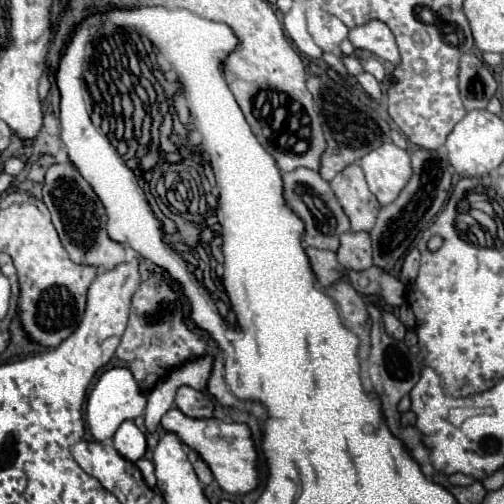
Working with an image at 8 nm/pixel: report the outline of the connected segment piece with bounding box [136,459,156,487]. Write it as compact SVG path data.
M140 459L136 465L138 465L138 469L142 471L142 475L144 475L144 479L148 481L148 485L152 485L152 487L154 487L154 485L156 485L156 477L154 477L154 465L152 465L148 459Z

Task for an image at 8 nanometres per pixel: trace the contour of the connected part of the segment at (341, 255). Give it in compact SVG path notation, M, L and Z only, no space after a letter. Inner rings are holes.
M348 231L344 237L340 237L340 249L338 249L338 261L346 269L364 271L372 267L372 245L370 235L366 231Z

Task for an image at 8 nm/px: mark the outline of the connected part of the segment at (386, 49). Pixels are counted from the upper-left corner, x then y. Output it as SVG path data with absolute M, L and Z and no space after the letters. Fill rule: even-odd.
M368 21L366 25L354 27L348 33L348 39L356 49L368 51L368 53L392 63L392 65L396 65L400 61L392 31L380 21Z

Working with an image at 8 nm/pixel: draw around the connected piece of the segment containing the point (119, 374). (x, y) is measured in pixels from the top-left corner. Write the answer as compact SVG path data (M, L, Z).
M110 369L106 373L102 373L102 377L98 379L98 383L94 385L92 393L88 395L88 405L86 405L86 423L90 433L94 435L96 441L106 441L112 439L116 429L128 421L128 419L136 419L138 415L144 413L146 407L146 397L144 393L138 389L132 373L128 369Z

